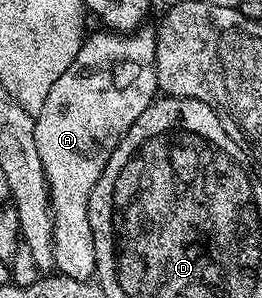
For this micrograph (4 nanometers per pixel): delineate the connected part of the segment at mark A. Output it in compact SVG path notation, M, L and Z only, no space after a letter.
M155 29L103 33L85 37L74 64L58 76L46 104L34 115L34 144L42 156L48 199L52 201L54 266L63 277L83 282L96 278L94 232L90 228L92 189L120 139L158 94Z

